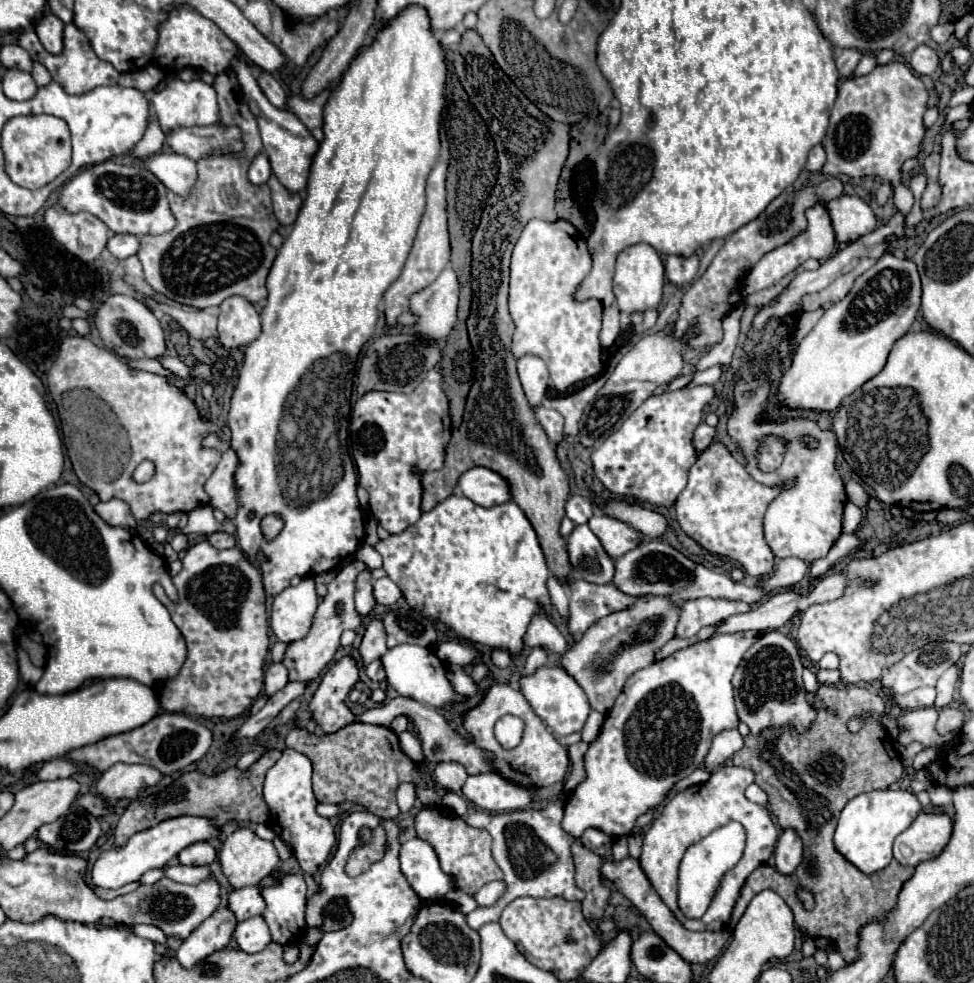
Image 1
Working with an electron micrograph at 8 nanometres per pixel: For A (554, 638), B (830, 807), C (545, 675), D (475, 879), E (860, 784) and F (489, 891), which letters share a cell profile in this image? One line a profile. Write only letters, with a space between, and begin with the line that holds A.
A
B E
C
D
F

